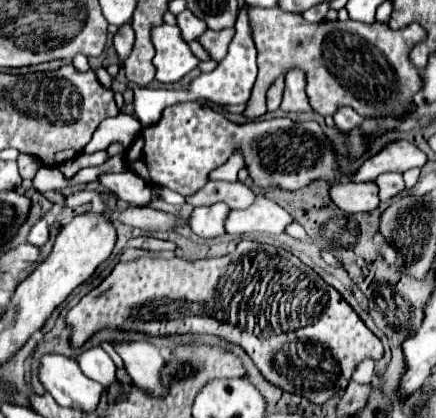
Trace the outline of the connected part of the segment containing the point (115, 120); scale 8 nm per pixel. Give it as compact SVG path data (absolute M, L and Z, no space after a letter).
M118 113L116 117L108 117L98 125L98 129L94 131L90 143L84 147L82 153L94 153L100 149L108 149L108 145L114 141L124 143L124 147L128 149L128 145L134 143L134 137L140 133L140 129L142 125L134 115Z

